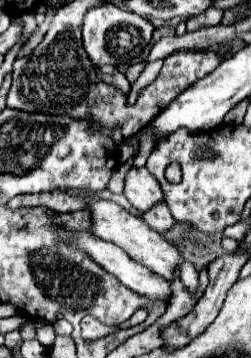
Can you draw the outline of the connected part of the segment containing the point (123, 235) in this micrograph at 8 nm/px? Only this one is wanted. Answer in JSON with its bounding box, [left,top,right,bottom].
[86,198,184,282]

